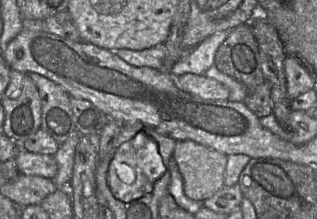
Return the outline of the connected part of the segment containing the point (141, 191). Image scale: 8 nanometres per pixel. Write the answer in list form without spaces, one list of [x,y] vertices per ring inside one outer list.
[[[145,128],[144,132],[138,133],[134,138],[122,144],[116,151],[113,159],[109,164],[108,179],[109,188],[112,194],[123,202],[130,202],[152,192],[155,182],[168,170],[167,165],[159,150],[159,144],[150,135],[151,128]]]

